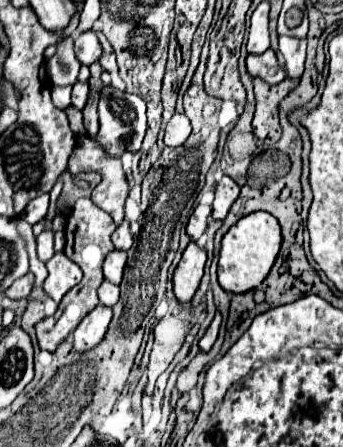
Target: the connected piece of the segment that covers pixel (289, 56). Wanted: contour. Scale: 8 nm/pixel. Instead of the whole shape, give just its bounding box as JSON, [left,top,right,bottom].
[279,35,305,79]

